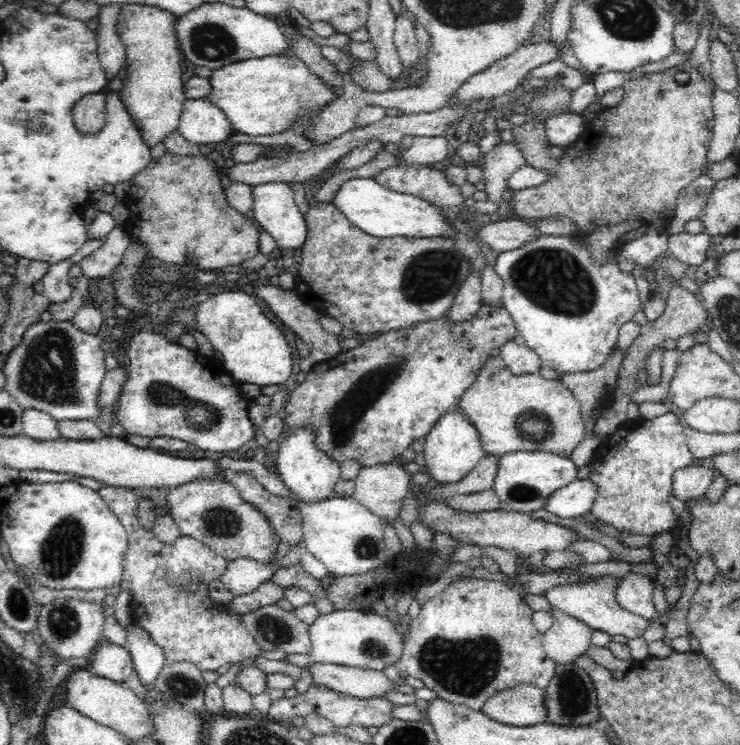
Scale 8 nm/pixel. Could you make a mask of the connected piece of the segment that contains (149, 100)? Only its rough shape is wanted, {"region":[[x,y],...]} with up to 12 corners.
{"region":[[124,4],[119,95],[150,148],[187,99],[176,20]]}

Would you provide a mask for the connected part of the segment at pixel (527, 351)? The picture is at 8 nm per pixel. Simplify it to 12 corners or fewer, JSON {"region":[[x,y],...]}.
{"region":[[518,339],[500,352],[515,375],[538,374],[539,356]]}

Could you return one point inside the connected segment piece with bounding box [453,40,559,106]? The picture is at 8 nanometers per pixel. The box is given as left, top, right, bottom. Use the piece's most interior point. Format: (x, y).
(503, 76)

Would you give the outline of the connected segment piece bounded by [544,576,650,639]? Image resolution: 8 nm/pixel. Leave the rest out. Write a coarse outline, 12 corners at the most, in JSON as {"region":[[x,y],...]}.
{"region":[[616,579],[553,586],[554,607],[591,630],[638,638],[650,621],[615,599]]}

